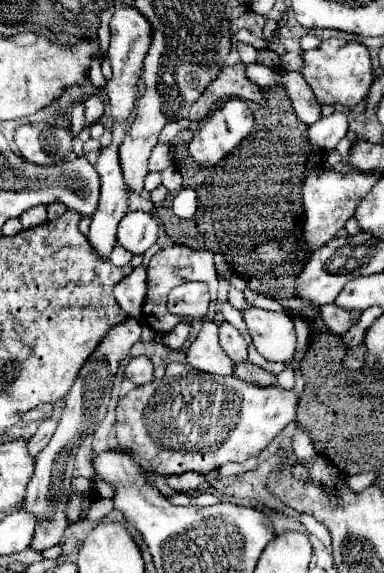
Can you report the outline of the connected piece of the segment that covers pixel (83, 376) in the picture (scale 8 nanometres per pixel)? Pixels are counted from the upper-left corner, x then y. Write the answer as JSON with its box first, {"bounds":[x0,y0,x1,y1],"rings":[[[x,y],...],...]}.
{"bounds":[23,317,141,551],"rings":[[[129,317],[125,323],[113,327],[109,331],[109,335],[103,339],[103,343],[97,347],[97,351],[93,351],[93,355],[81,367],[73,387],[65,395],[65,407],[63,407],[63,415],[59,419],[59,427],[57,427],[55,435],[51,437],[49,445],[35,459],[35,475],[33,475],[31,483],[27,485],[27,495],[25,495],[25,503],[23,503],[23,509],[33,511],[33,513],[37,513],[37,517],[41,517],[35,527],[31,549],[43,551],[61,541],[63,531],[67,529],[67,517],[65,517],[67,499],[65,497],[71,489],[75,457],[79,451],[77,443],[83,437],[91,435],[97,429],[97,425],[105,419],[117,367],[129,355],[129,349],[133,347],[133,343],[139,341],[139,337],[141,337],[141,325],[137,319]]]}

